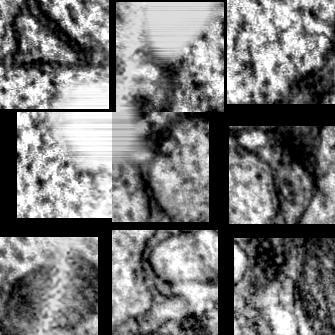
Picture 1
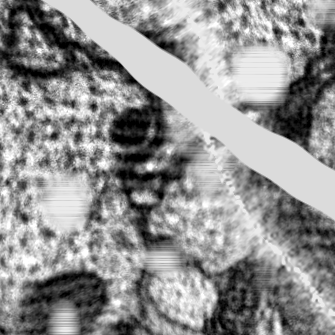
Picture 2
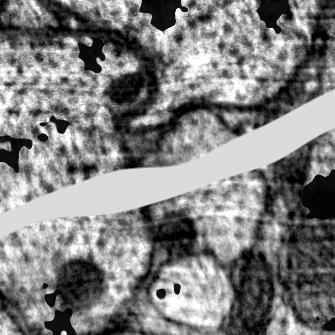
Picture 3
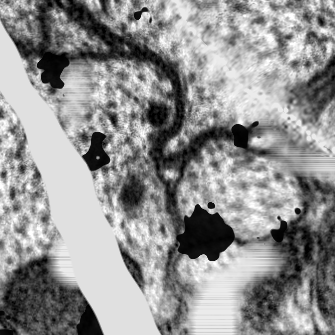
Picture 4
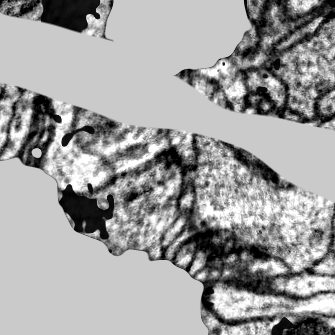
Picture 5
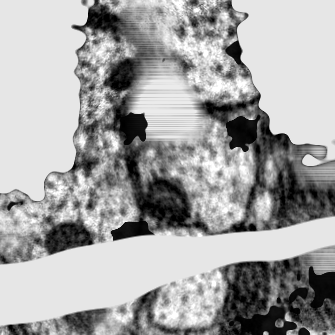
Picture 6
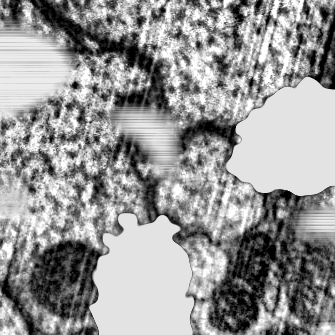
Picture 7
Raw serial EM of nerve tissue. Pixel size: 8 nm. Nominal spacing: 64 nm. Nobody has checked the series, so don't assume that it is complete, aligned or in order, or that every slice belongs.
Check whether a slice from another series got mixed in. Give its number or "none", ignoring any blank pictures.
5

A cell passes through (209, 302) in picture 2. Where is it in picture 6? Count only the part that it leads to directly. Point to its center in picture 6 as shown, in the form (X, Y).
(193, 297)

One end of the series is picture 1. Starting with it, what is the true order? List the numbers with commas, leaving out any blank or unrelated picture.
1, 4, 7, 2, 3, 6

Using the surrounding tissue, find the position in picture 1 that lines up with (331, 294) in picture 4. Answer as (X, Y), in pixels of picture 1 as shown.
(312, 297)

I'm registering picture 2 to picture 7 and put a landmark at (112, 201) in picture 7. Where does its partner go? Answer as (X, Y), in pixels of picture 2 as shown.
(107, 227)

